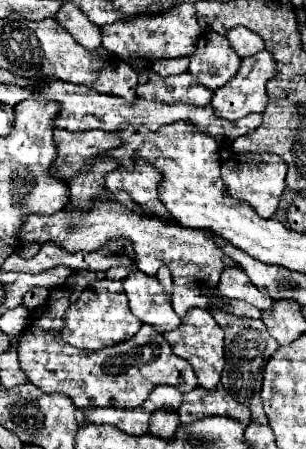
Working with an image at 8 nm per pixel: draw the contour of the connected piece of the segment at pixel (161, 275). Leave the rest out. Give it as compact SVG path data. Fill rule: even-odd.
M161 267L159 271L157 271L157 281L159 281L159 285L167 291L167 293L171 293L171 289L173 289L173 277L171 277L171 271L169 271L169 267Z

